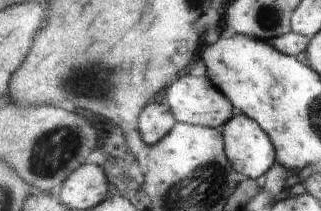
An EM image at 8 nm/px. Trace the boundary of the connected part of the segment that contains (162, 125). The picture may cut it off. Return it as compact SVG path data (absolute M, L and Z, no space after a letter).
M150 104L148 112L144 112L140 130L144 132L144 140L148 144L158 144L174 126L176 126L176 116L172 114L170 106L164 104Z

